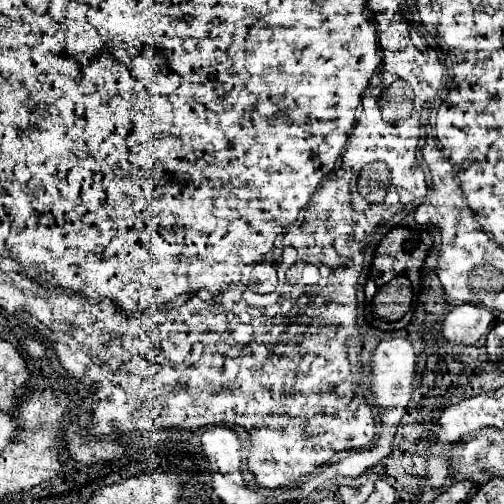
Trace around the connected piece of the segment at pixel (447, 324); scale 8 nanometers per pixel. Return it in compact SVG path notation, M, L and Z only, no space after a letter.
M461 304L453 308L443 320L443 334L449 342L475 344L487 336L493 326L493 314L477 304Z

